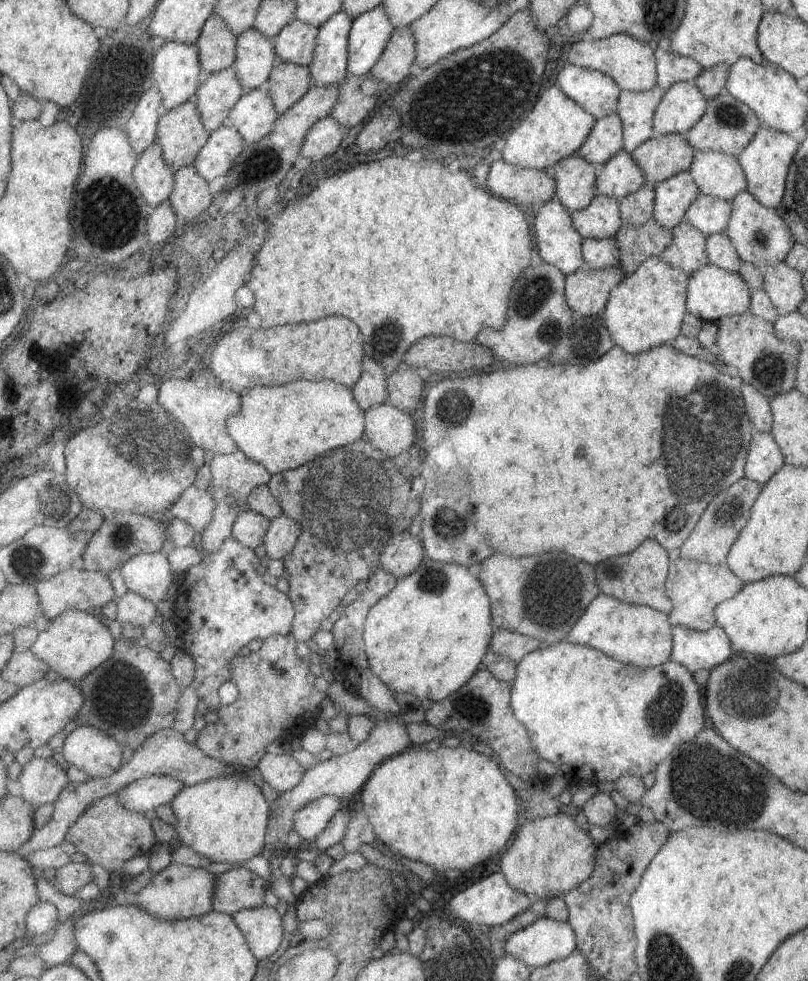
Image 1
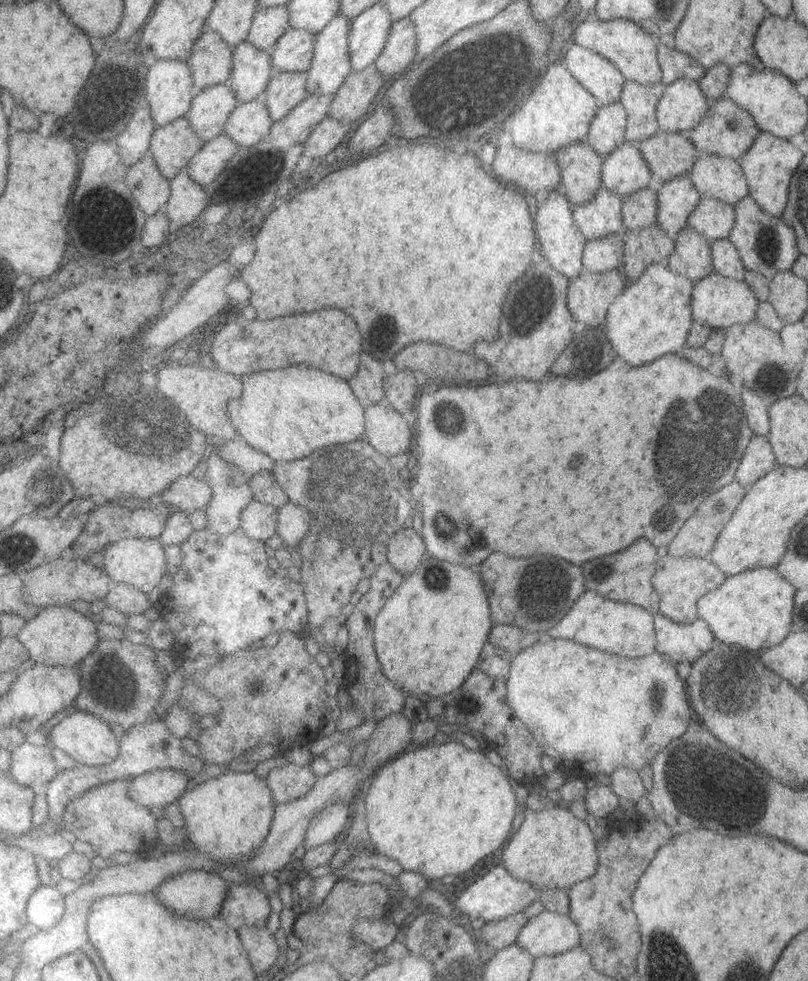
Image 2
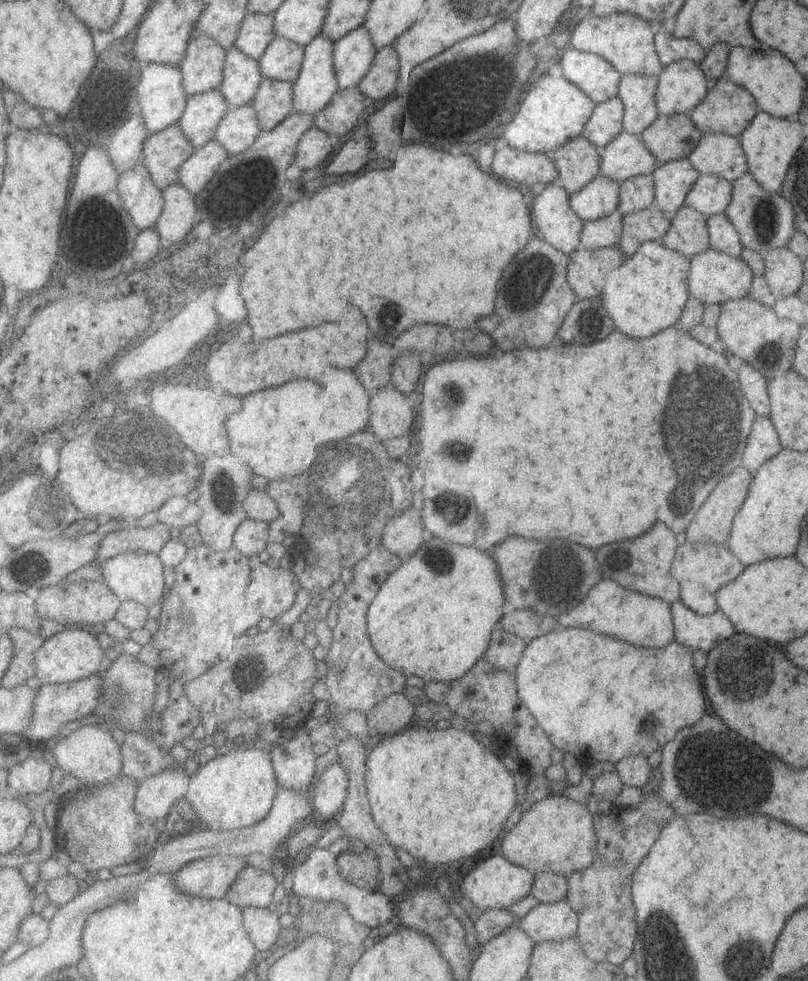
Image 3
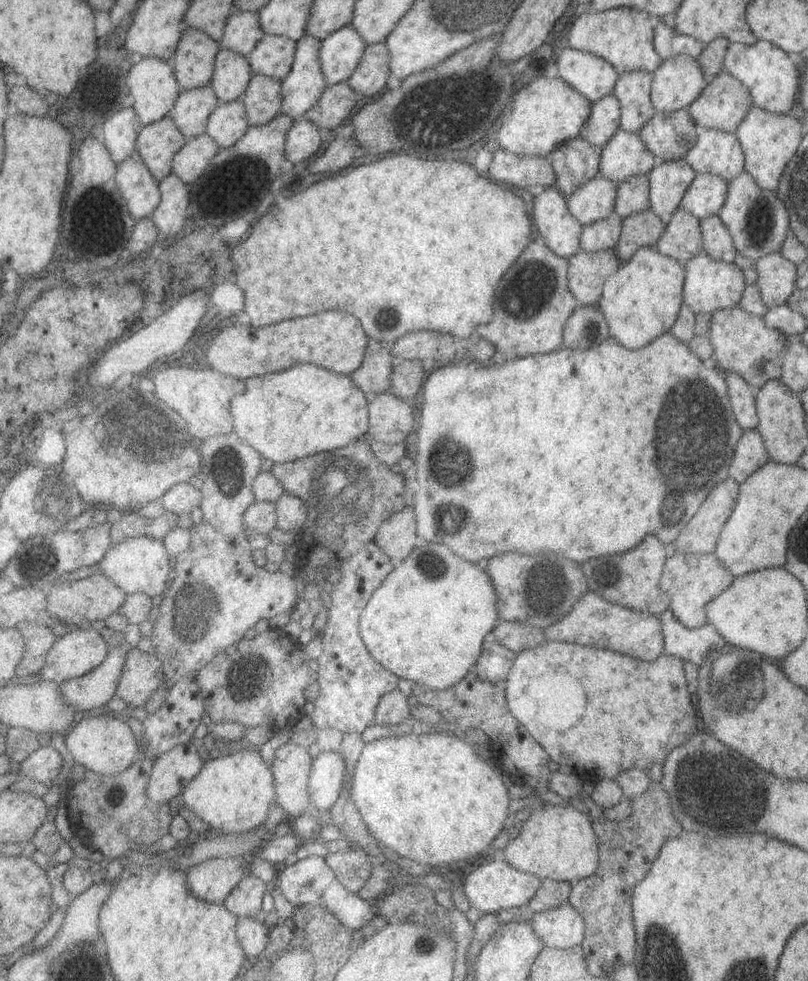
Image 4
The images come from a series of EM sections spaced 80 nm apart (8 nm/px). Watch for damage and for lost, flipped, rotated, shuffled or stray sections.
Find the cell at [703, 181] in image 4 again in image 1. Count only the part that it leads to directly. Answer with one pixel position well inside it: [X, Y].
[709, 215]

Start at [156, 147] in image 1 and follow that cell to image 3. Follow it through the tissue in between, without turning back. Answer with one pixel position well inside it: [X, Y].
[140, 192]

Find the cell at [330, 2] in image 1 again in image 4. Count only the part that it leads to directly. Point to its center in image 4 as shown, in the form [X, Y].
[287, 15]

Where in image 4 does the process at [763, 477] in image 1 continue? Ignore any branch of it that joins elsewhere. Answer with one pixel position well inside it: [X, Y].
[750, 454]

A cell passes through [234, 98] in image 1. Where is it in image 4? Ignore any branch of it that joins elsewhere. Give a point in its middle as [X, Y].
[192, 114]

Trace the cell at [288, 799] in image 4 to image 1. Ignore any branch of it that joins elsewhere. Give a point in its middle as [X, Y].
[280, 771]

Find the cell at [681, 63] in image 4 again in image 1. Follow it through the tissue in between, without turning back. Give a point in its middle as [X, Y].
[683, 106]

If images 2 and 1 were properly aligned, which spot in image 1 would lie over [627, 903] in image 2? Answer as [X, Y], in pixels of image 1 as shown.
[622, 902]

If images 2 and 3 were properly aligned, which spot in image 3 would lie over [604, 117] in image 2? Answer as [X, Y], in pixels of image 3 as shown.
[601, 116]

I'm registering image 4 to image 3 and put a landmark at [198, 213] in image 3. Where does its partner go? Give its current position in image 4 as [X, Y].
[196, 202]

